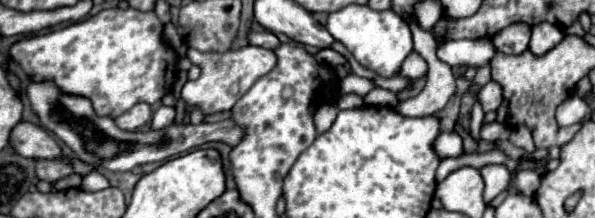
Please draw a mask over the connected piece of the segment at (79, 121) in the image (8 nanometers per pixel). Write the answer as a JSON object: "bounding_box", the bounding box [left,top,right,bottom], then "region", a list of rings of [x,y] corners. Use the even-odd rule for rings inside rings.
{"bounding_box":[28,82,240,172],"region":[[[30,82],[28,86],[28,98],[32,102],[34,112],[38,114],[42,126],[56,134],[66,146],[72,148],[72,152],[94,166],[104,166],[106,170],[112,172],[126,172],[132,170],[134,166],[142,166],[148,162],[162,162],[168,160],[176,154],[188,152],[192,148],[198,148],[204,142],[226,142],[230,146],[236,146],[240,142],[240,132],[238,124],[232,124],[232,120],[220,120],[220,122],[202,122],[198,126],[194,124],[170,124],[162,130],[136,130],[136,132],[126,132],[116,128],[112,118],[100,118],[94,114],[92,104],[88,98],[80,96],[68,96],[62,94],[54,84],[50,82]]]}

